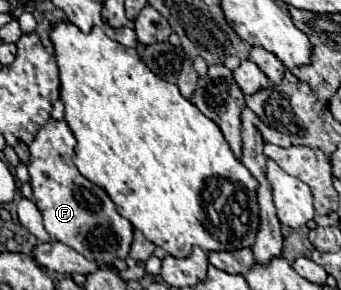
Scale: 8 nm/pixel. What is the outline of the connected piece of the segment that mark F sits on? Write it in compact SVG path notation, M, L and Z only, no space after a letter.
M50 119L44 123L34 141L30 143L30 183L34 189L34 205L44 217L44 227L54 241L70 245L86 259L98 259L102 263L112 263L114 259L124 259L132 245L132 223L122 217L108 197L108 193L88 181L74 165L76 139L66 121Z

